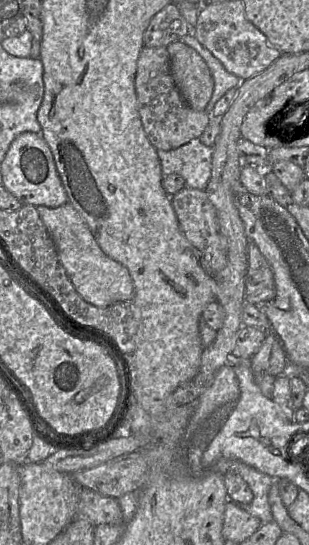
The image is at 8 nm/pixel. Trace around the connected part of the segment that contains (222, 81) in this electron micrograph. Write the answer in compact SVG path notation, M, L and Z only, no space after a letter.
M192 33L179 40L193 48L207 64L214 80L214 89L205 112L211 113L217 101L230 89L237 88L242 80L236 75L228 72L223 64L206 49Z

